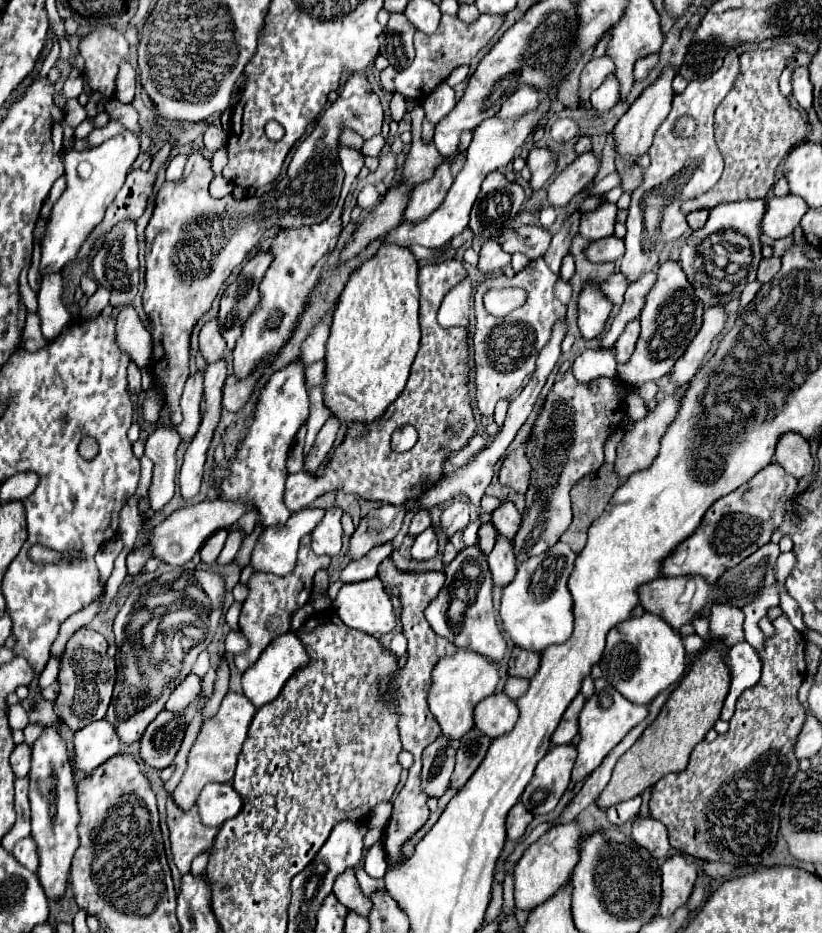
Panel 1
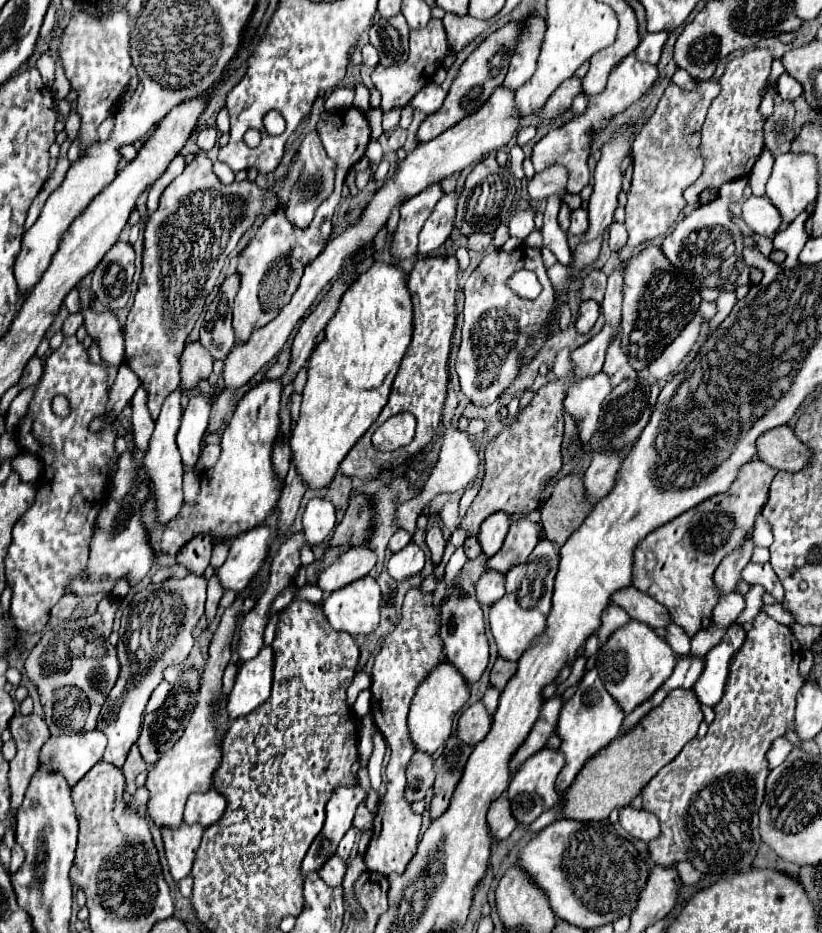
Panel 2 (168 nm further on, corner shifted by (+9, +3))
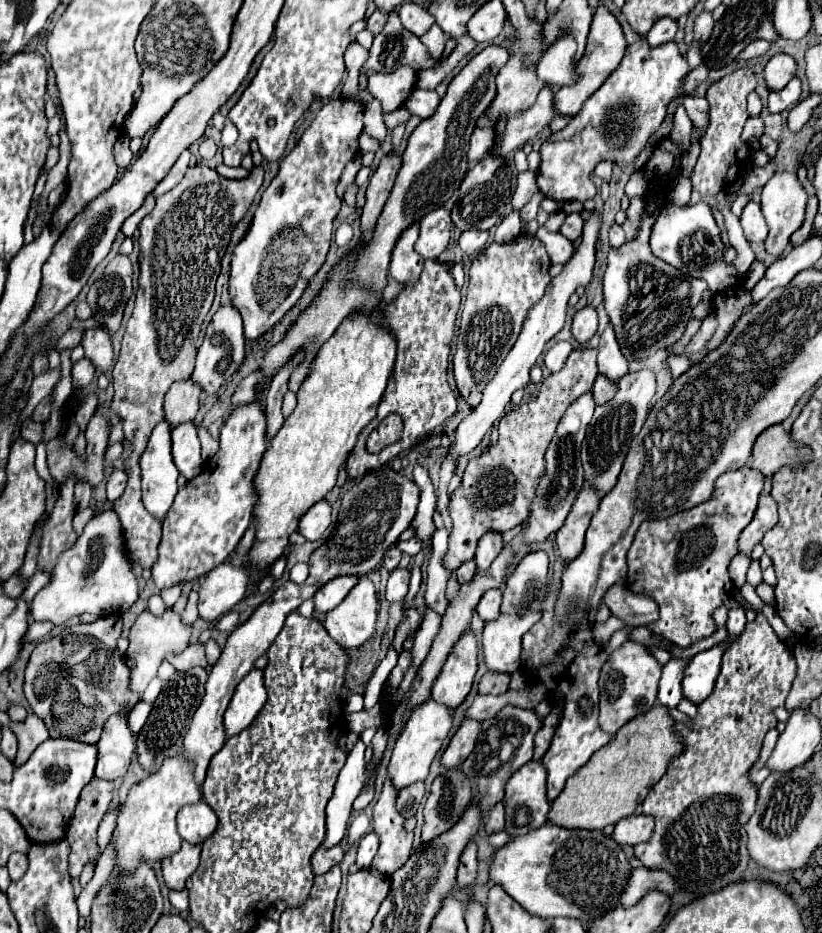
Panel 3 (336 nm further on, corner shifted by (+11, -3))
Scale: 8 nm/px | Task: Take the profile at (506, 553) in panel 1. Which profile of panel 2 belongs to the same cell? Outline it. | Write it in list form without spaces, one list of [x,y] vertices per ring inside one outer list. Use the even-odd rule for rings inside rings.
[[[485,570],[485,574],[477,582],[477,600],[479,600],[479,604],[491,606],[497,600],[501,600],[503,596],[505,596],[505,574]]]

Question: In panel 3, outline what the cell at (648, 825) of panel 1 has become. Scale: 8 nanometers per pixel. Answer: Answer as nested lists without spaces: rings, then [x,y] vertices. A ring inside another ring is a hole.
[[[635,814],[629,818],[623,818],[615,824],[615,842],[625,846],[625,844],[639,844],[639,842],[647,842],[653,834],[653,826],[655,820],[653,816],[645,816],[645,814]]]

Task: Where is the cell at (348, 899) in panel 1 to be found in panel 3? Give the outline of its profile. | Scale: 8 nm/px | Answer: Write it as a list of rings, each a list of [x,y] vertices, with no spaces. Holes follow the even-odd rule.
[[[333,846],[333,848],[329,848],[329,850],[319,848],[319,850],[311,856],[313,874],[329,872],[333,866],[339,866],[339,864],[341,864],[343,856],[345,856],[345,850],[343,850],[341,846]]]

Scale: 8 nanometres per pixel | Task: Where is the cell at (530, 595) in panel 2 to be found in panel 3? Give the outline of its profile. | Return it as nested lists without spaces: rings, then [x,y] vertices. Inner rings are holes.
[[[541,550],[529,552],[523,560],[519,560],[517,568],[507,580],[507,588],[503,592],[501,616],[493,622],[485,622],[483,656],[489,670],[513,674],[521,668],[521,638],[541,618],[543,600],[547,598],[549,592],[551,592],[549,590],[549,558]]]

